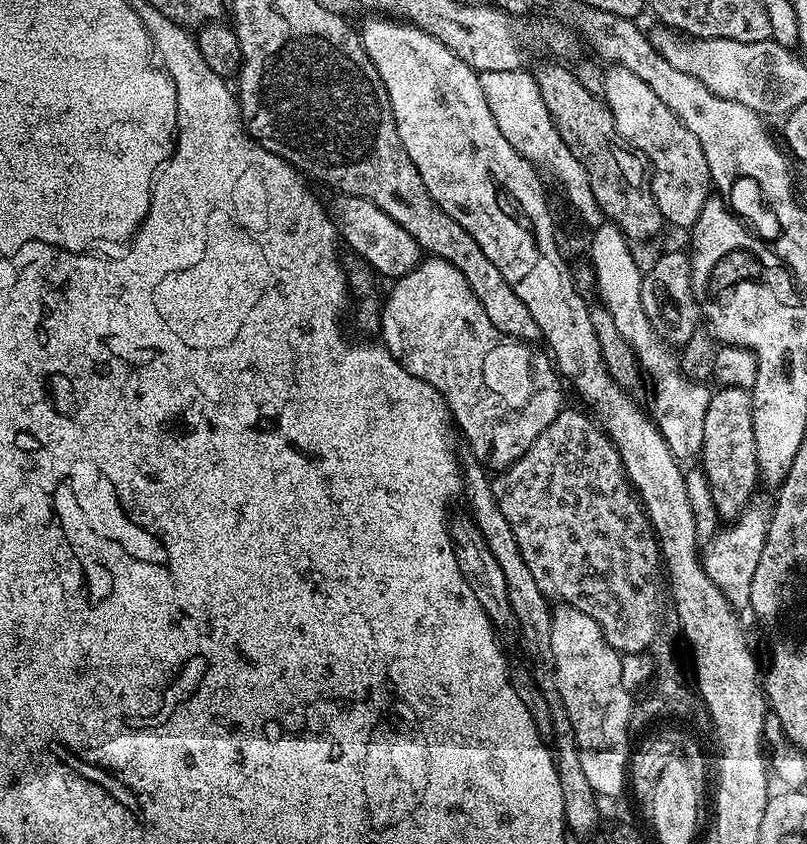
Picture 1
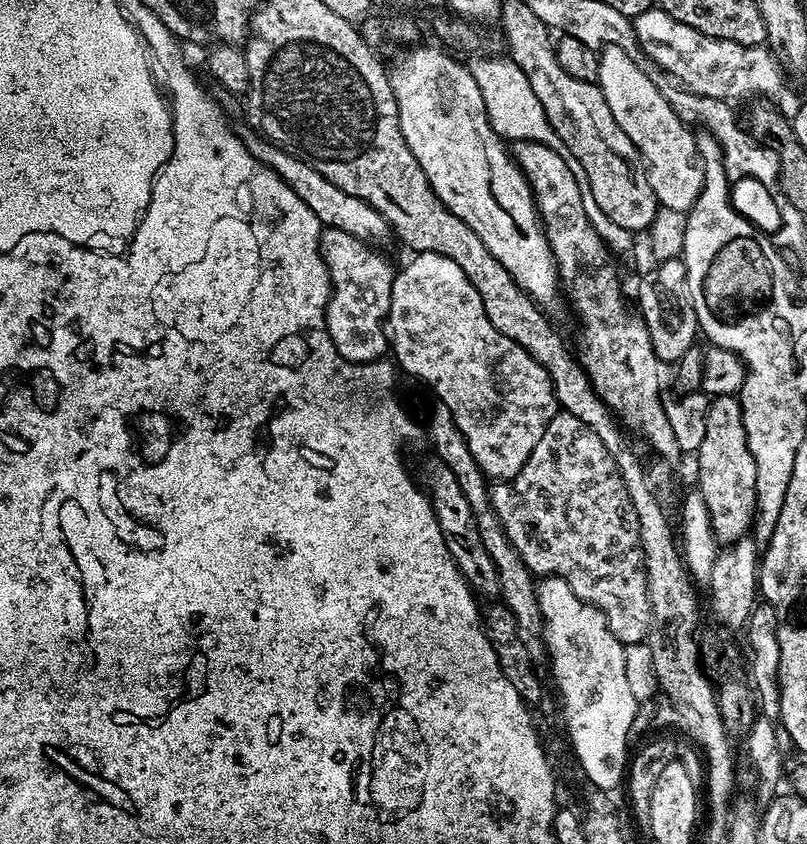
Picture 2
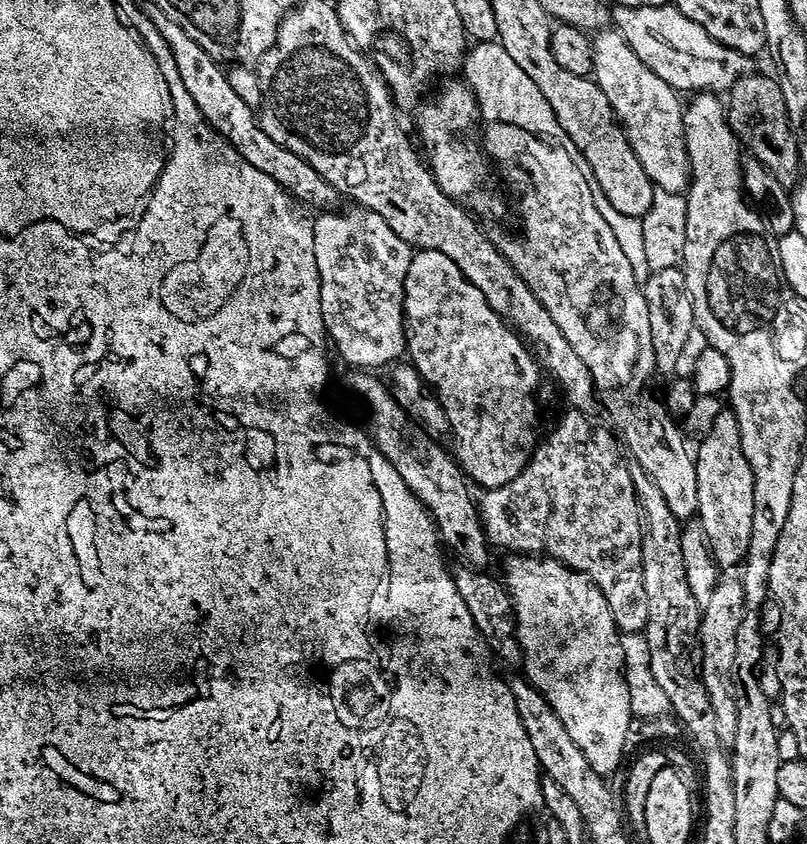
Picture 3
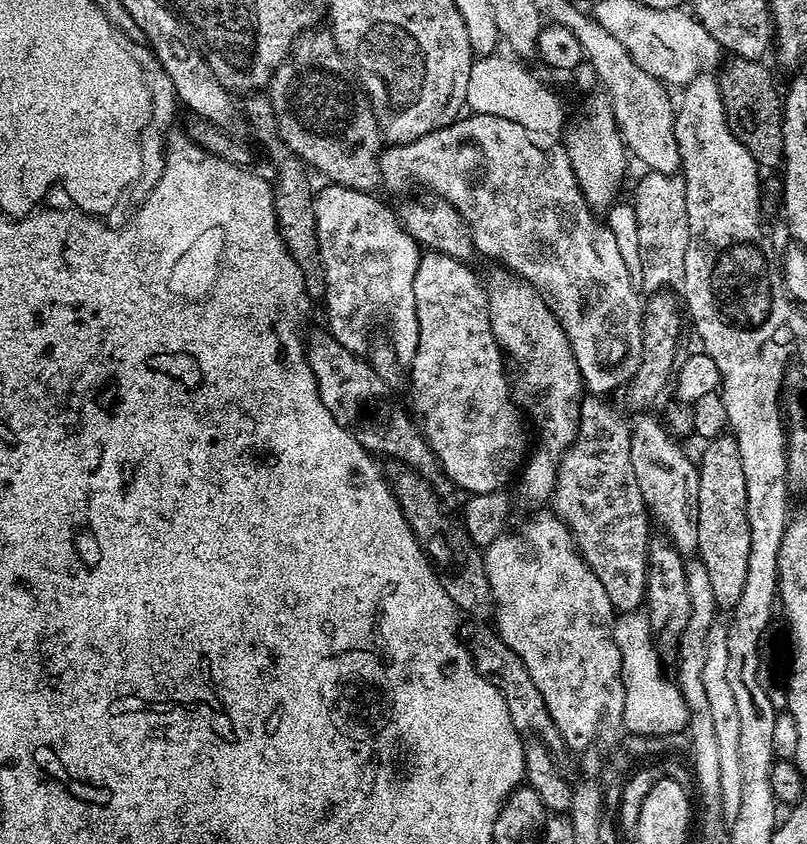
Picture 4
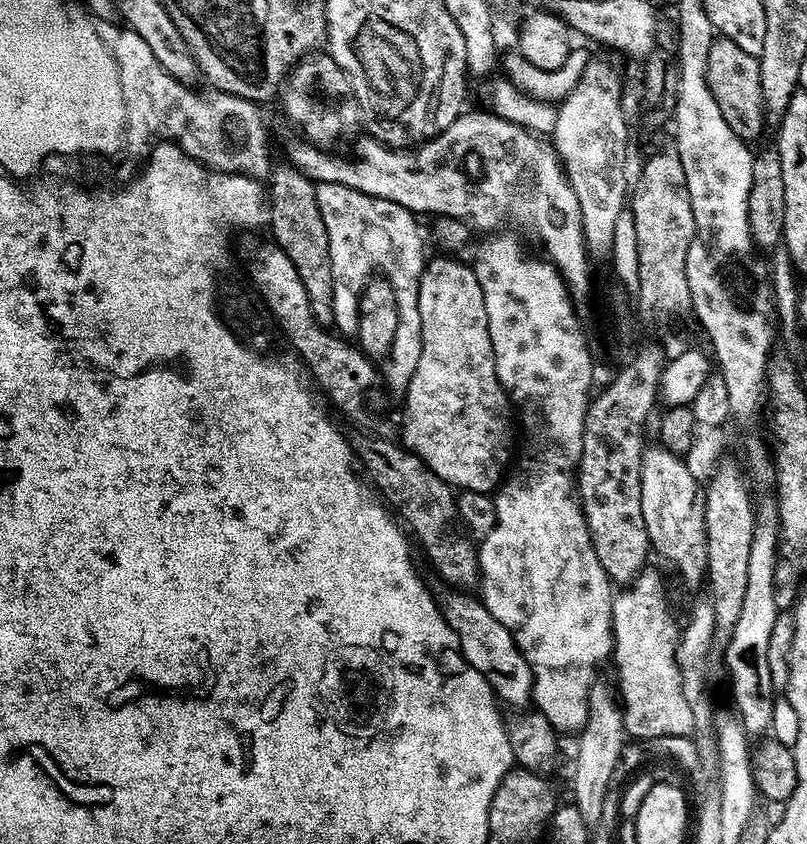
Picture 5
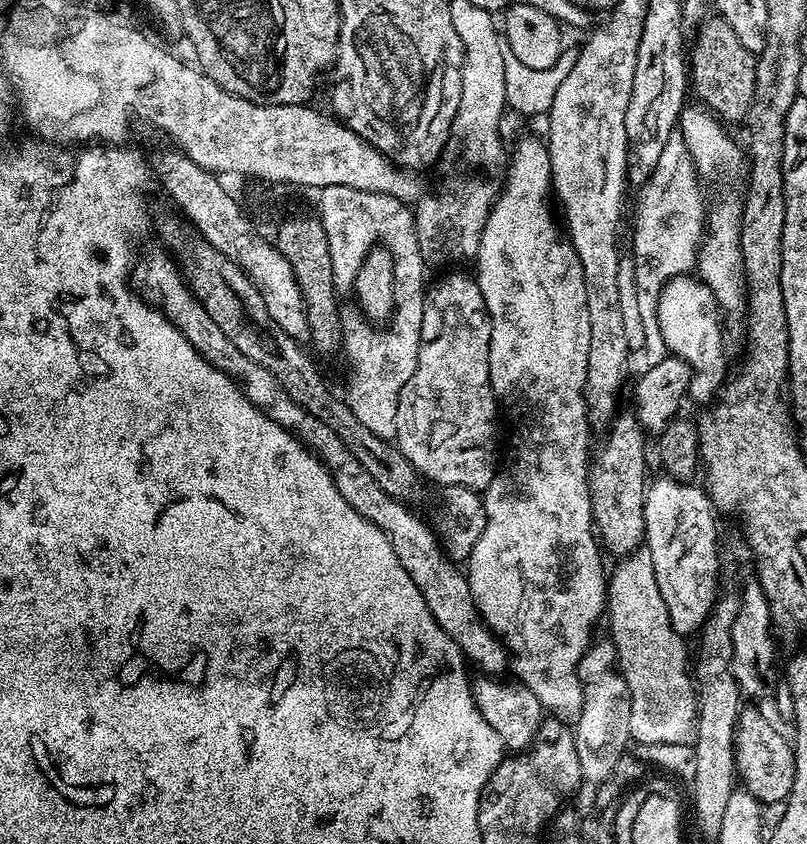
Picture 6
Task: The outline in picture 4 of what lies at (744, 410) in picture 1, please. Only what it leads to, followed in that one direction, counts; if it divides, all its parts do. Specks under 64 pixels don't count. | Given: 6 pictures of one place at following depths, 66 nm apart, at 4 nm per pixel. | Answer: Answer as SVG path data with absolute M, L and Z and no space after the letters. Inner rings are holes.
M721 434L711 437L707 441L708 444L704 448L704 453L701 454L700 460L698 456L698 467L700 470L700 481L698 482L698 546L696 547L698 559L703 566L706 566L706 571L710 574L710 583L714 589L714 598L716 599L717 609L731 610L736 607L738 598L742 598L742 585L746 582L746 569L750 559L750 522L746 518L746 474L742 474L742 458L738 454L738 442L730 434Z

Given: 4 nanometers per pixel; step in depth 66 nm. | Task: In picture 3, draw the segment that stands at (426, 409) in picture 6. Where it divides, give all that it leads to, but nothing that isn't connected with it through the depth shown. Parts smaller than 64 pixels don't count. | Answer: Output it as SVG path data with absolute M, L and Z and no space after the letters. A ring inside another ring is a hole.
M420 250L412 257L404 284L404 332L407 340L407 359L418 370L424 383L435 391L441 406L446 410L446 418L450 418L452 427L450 448L454 453L456 463L464 471L465 477L473 485L480 484L483 480L489 480L487 483L492 486L508 484L514 478L518 478L520 471L528 465L532 453L536 450L538 443L536 427L540 424L540 412L536 409L536 387L540 384L542 372L533 353L526 347L525 341L505 321L501 320L497 312L490 310L486 298L482 298L482 290L478 290L478 286L471 284L462 274L462 270L458 270L458 266L454 266L454 262L450 262L450 258L446 258L446 254L442 254L438 250Z

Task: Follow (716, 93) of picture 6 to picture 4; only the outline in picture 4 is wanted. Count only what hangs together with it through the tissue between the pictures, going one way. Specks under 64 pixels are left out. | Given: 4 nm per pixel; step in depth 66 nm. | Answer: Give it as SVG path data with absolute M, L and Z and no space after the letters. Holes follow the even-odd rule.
M729 55L718 68L720 97L726 110L726 122L734 138L738 138L738 142L742 142L746 150L750 150L761 169L779 169L784 158L780 113L782 92L781 89L776 89L771 74L762 65L760 60L747 60L741 56Z

